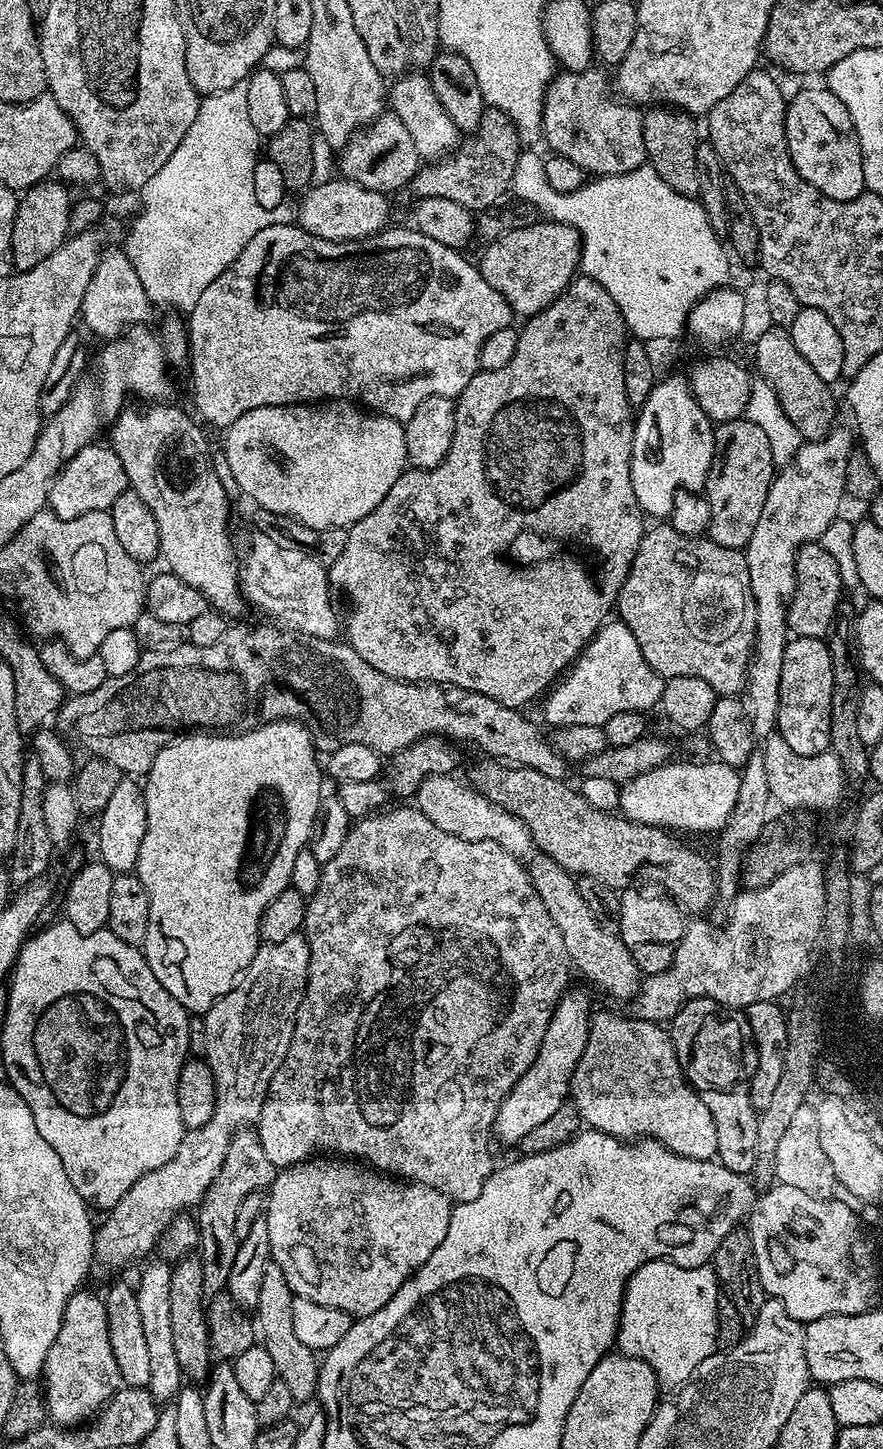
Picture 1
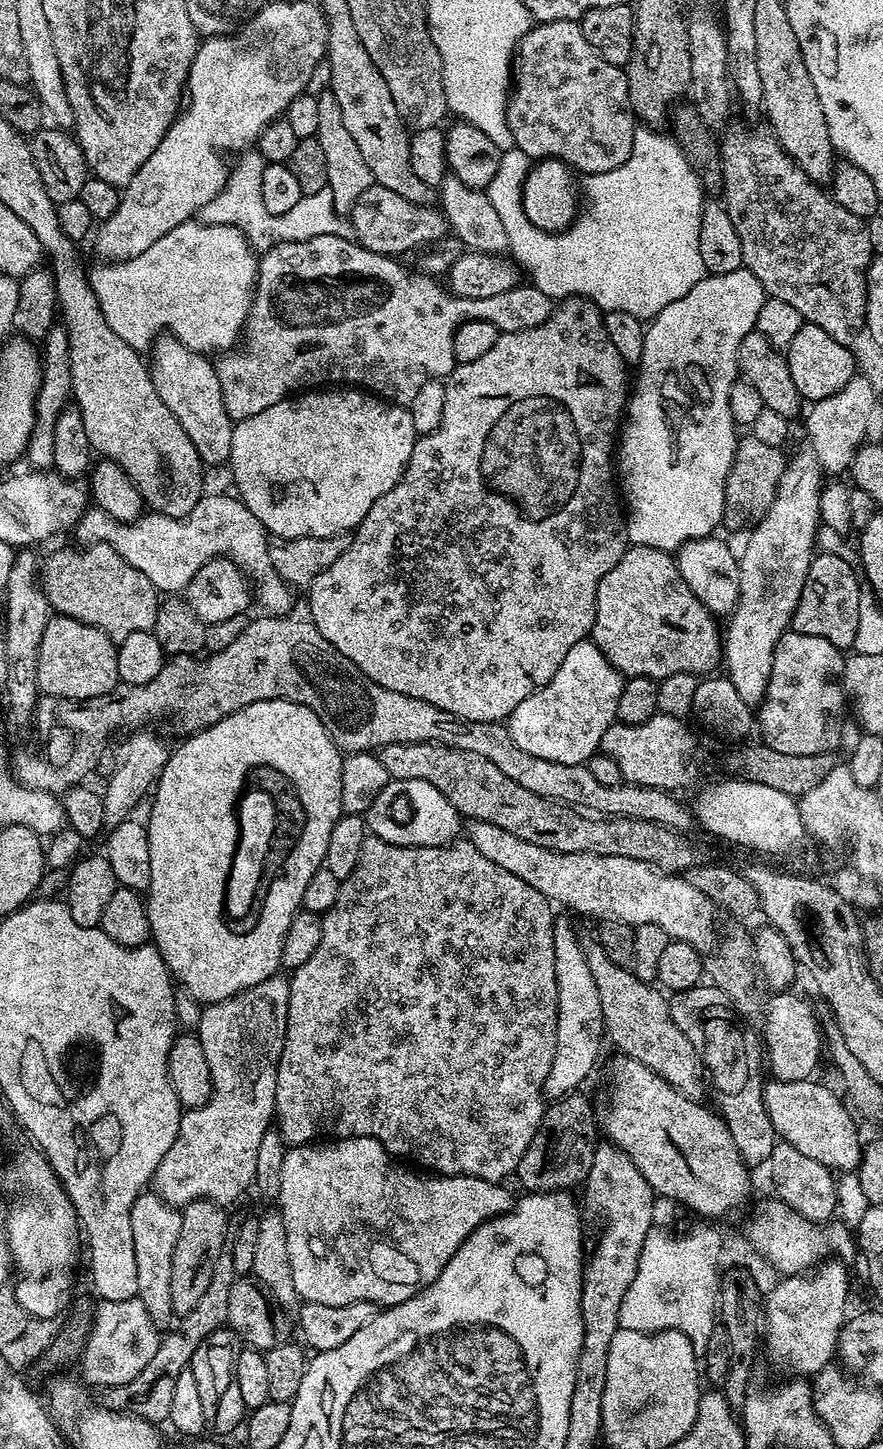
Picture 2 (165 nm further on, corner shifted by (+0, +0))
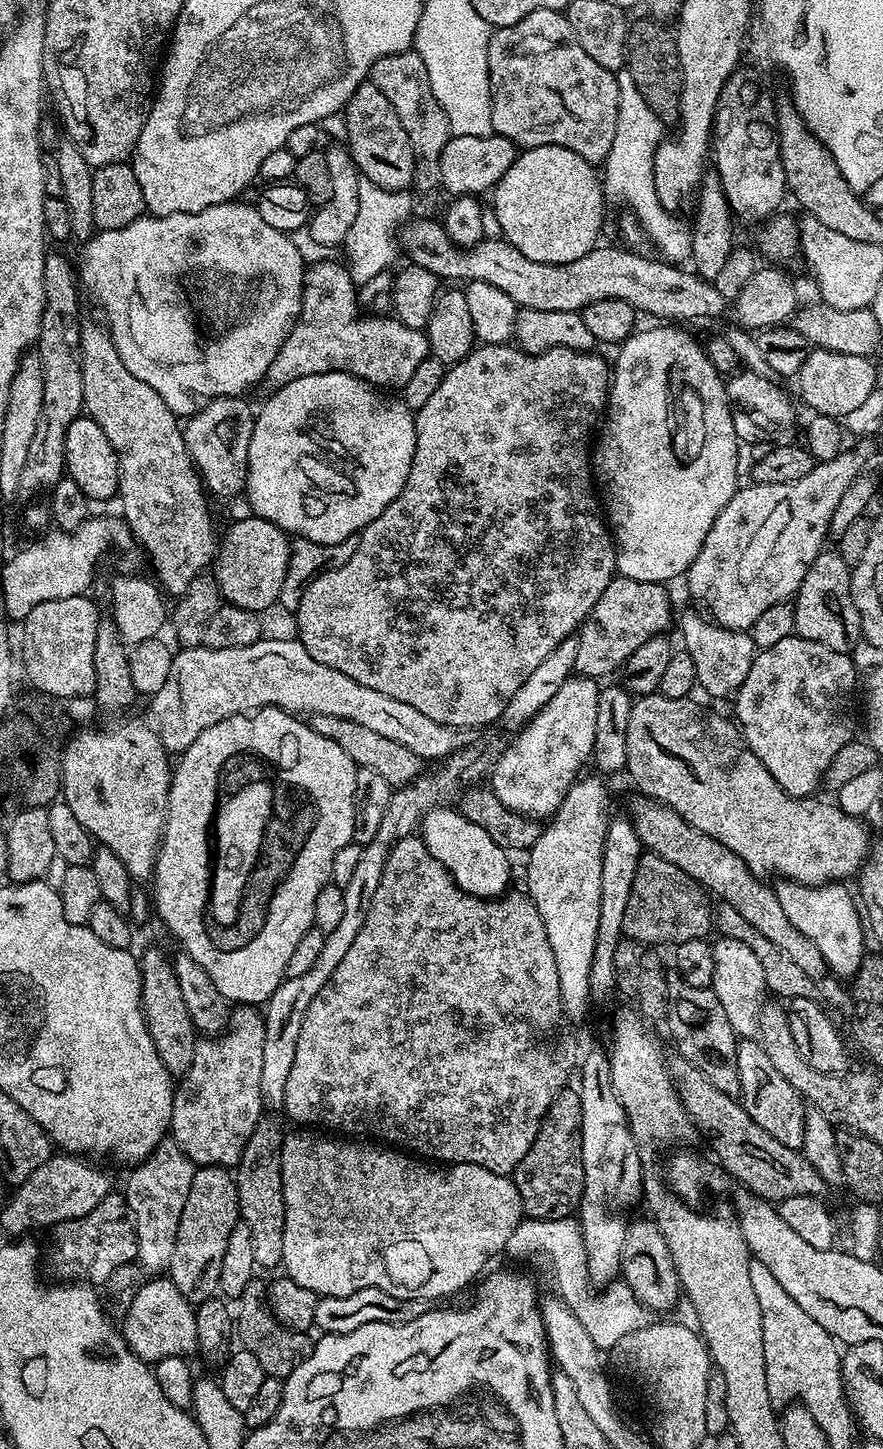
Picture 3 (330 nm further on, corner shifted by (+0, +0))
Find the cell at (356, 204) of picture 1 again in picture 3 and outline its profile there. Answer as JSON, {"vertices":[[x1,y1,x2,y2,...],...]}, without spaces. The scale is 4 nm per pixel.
{"vertices":[[415,220,403,229,404,236,402,232,402,244,412,255,411,263,430,270,444,282,490,282,490,286,498,286,498,290,502,290,520,308,580,312,590,302,621,300,634,306,637,313,649,312,657,316,660,322,688,322,684,320,714,318,728,307,728,301,718,293,713,281,704,280,695,271,688,269,687,272,684,266,660,258,650,260,636,252,597,246,577,261,561,264,536,262,526,258,503,238,485,238,473,248,463,249,451,240,443,223]]}

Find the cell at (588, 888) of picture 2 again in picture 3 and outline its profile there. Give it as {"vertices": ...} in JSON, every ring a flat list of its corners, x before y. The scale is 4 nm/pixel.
{"vertices":[[729,936,717,939,717,941,712,944,714,958,712,993,718,998,737,1037,755,1037,758,1033,758,1014,769,995,766,974,762,974,762,965,754,955,754,950,746,946,746,942,738,942]]}

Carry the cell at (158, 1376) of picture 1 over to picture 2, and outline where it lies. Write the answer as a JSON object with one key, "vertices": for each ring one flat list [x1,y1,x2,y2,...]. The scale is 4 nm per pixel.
{"vertices":[[152,1190,141,1192,130,1210,130,1226,134,1230,134,1259,138,1266,138,1299,144,1303,157,1326,171,1325,174,1320,170,1302,170,1270,174,1262,174,1246,182,1231,180,1213,179,1207,166,1203]]}

